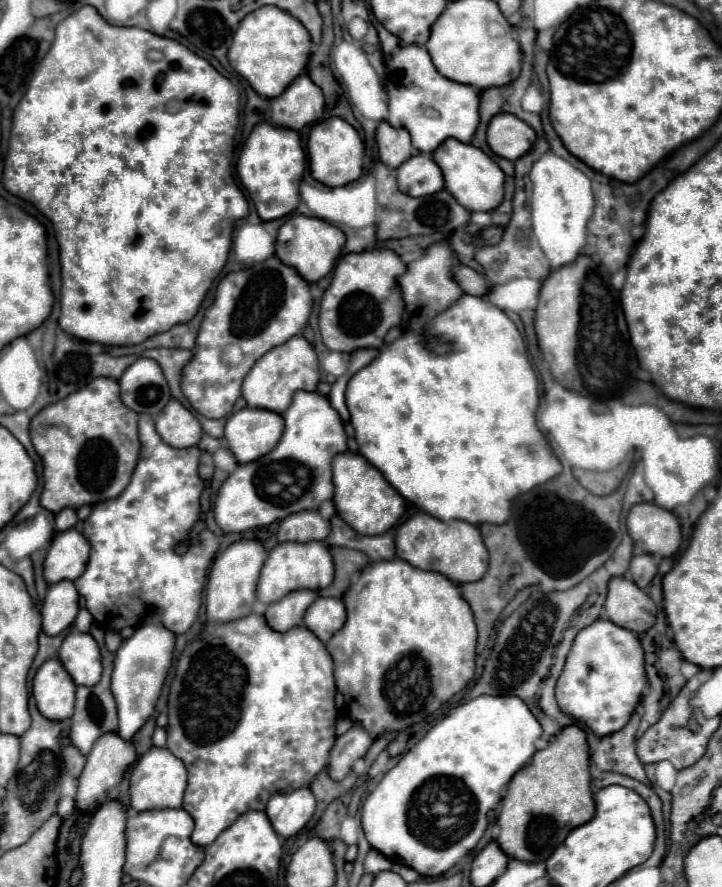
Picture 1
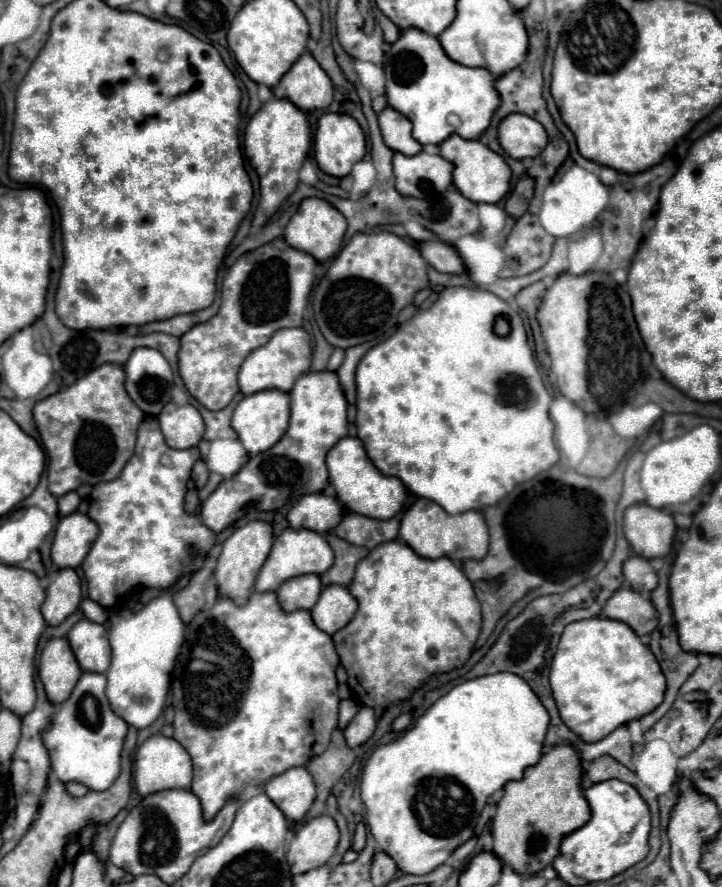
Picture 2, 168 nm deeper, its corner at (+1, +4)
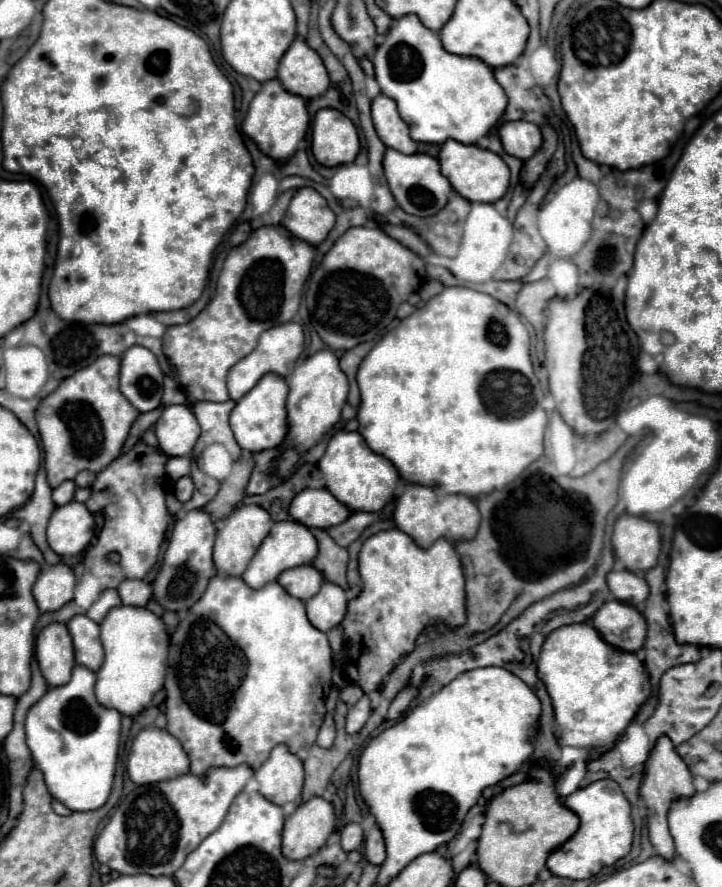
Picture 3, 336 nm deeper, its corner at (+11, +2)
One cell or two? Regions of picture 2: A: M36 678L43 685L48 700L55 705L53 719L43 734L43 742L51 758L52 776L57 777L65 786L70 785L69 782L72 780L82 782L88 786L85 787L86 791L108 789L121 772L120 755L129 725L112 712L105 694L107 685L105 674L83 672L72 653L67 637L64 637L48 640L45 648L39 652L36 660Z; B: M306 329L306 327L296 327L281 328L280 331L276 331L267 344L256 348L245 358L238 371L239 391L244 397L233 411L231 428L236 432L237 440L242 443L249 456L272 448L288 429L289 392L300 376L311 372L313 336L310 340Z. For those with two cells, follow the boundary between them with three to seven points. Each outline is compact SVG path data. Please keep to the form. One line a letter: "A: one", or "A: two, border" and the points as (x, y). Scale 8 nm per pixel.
A: two, border (83, 672), (67, 698), (55, 705)
B: two, border (288, 393), (279, 389), (262, 389), (244, 395)

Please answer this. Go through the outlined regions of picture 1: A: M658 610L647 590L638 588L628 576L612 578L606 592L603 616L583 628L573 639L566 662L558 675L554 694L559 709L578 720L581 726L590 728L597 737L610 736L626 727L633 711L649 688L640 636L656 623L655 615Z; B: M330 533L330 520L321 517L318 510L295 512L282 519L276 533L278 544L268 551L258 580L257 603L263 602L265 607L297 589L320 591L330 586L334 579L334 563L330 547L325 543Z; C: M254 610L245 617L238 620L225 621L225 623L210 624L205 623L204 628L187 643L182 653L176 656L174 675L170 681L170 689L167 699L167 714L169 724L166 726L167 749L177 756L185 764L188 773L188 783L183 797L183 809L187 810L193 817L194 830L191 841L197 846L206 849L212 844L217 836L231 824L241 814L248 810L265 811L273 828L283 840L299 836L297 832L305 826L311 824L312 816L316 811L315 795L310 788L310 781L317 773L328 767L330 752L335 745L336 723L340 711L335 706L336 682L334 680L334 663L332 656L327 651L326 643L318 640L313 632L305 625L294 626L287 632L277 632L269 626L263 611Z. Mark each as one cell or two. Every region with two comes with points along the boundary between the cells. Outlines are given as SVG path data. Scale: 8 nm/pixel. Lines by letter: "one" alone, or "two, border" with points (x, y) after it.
A: two, border (603, 616), (635, 632), (639, 636)
B: two, border (324, 541), (311, 539), (301, 542), (280, 541), (278, 543)
C: two, border (309, 787), (303, 785), (288, 791), (276, 791), (267, 800), (264, 810)

